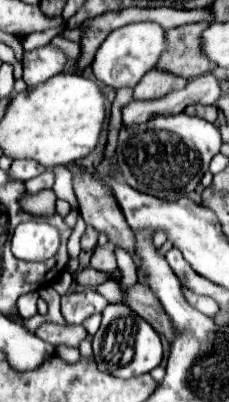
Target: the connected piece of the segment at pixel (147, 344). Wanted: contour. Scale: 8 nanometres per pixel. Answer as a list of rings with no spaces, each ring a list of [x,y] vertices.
[[[108,304],[102,312],[102,326],[94,334],[92,348],[94,348],[94,360],[98,364],[98,370],[108,372],[116,378],[132,378],[150,372],[162,362],[162,342],[156,330],[142,320],[132,308],[126,304]]]

